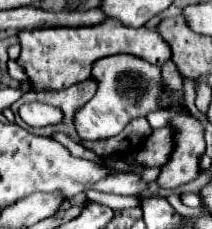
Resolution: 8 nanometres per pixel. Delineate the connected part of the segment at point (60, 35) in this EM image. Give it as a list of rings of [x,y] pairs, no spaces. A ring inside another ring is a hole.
[[[107,19],[101,25],[93,27],[47,27],[47,29],[25,29],[17,33],[21,43],[21,55],[17,63],[27,71],[31,85],[35,91],[41,91],[41,87],[53,87],[53,89],[65,89],[71,87],[71,83],[81,83],[91,77],[91,67],[97,59],[117,55],[117,53],[129,53],[135,57],[143,57],[149,63],[163,65],[171,57],[171,49],[163,41],[163,37],[155,31],[149,31],[145,27],[133,29],[123,25],[117,19]]]

